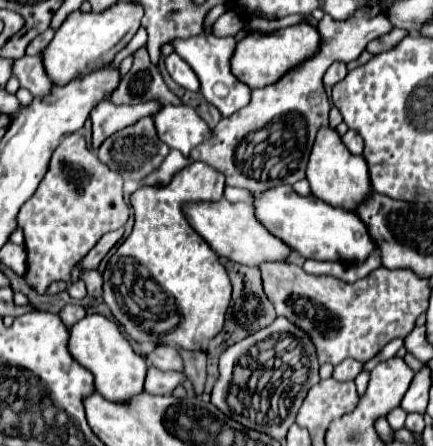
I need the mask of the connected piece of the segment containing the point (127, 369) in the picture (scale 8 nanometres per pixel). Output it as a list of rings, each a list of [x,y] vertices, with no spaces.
[[[89,314],[77,324],[73,324],[69,332],[71,332],[69,352],[81,366],[93,372],[95,388],[97,392],[101,392],[101,396],[105,396],[107,400],[129,400],[129,396],[145,392],[143,382],[145,382],[147,364],[123,338],[117,322],[107,320],[101,314]]]

